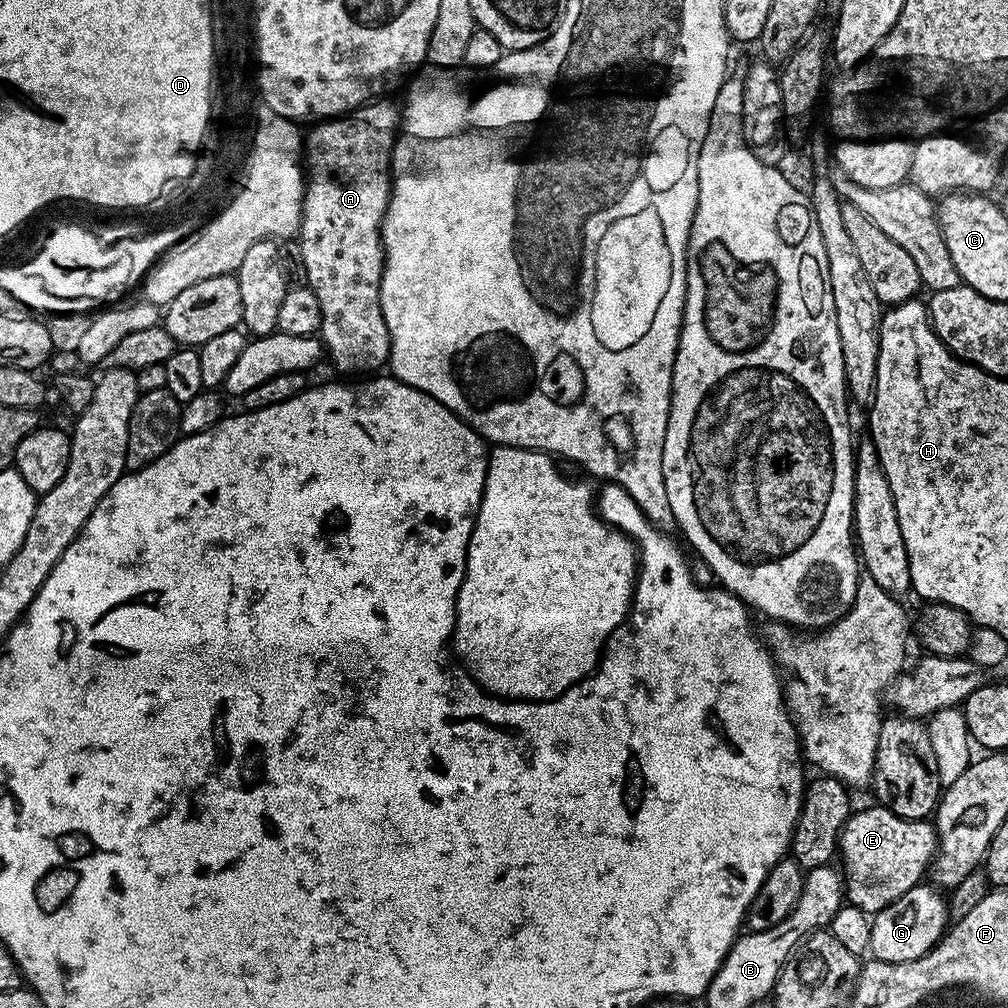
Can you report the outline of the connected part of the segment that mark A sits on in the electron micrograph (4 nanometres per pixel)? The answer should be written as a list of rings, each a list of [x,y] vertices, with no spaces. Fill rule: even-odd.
[[[377,98],[353,112],[313,123],[312,133],[309,136],[307,133],[302,148],[306,183],[298,243],[302,262],[306,262],[307,287],[314,290],[314,298],[318,298],[318,306],[322,306],[318,336],[326,349],[327,359],[329,356],[340,372],[372,374],[380,370],[375,368],[389,363],[390,330],[386,330],[386,318],[382,318],[380,305],[380,279],[384,273],[384,243],[380,240],[380,227],[392,193],[392,151],[401,119],[402,112],[397,105],[395,108],[388,98]]]

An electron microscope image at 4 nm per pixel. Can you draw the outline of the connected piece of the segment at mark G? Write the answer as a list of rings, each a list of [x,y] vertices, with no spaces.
[[[924,887],[910,889],[902,894],[902,898],[898,898],[898,902],[871,917],[870,952],[875,959],[882,962],[910,962],[922,958],[935,944],[940,943],[950,924],[948,905],[935,887]]]

